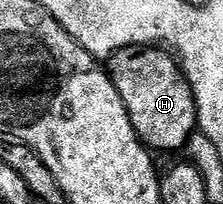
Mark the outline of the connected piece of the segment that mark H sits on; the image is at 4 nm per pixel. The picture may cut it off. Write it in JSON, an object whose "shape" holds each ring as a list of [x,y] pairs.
{"shape":[[[160,47],[120,49],[107,58],[106,72],[112,78],[118,95],[122,95],[134,131],[149,150],[183,150],[187,146],[198,129],[196,104],[180,62],[171,52]]]}

